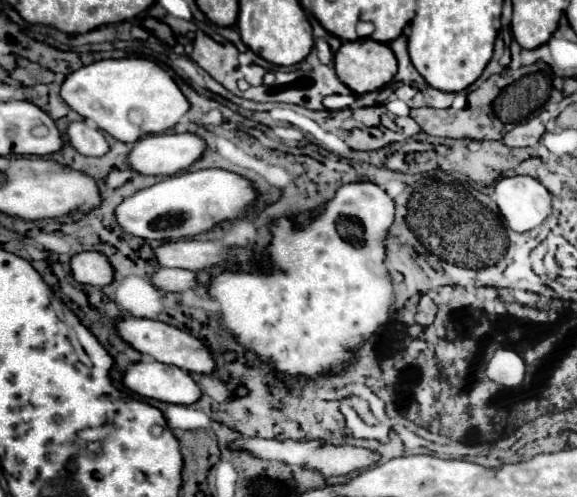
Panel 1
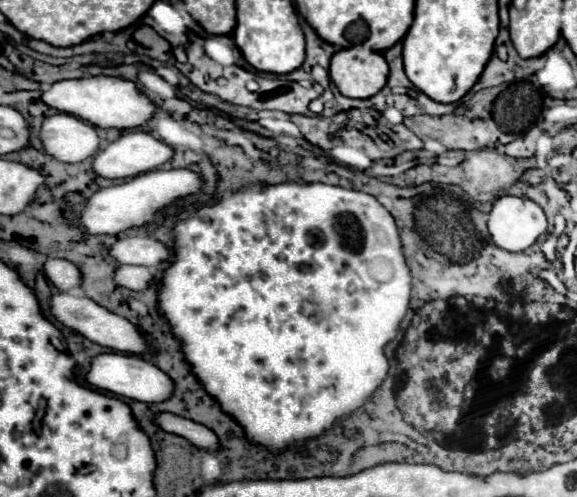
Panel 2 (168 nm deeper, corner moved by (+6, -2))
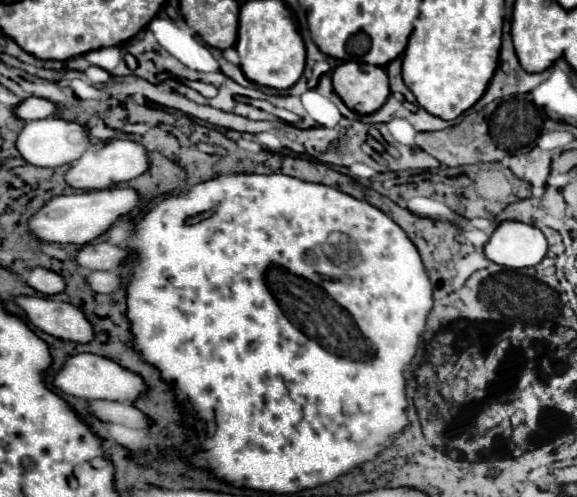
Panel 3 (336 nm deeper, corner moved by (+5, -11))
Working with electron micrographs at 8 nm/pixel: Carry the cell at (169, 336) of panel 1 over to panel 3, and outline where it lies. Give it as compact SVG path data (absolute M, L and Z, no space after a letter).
M20 296L16 302L22 306L30 322L46 334L78 344L88 344L94 340L90 320L74 304L40 296Z

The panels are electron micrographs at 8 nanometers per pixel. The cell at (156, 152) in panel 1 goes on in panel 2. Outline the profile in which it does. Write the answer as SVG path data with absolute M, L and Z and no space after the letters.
M125 131L125 133L119 135L119 139L109 143L107 149L99 151L93 157L91 169L97 177L103 177L103 179L127 179L127 177L133 177L133 175L139 175L139 173L145 173L145 171L153 171L159 165L167 163L171 157L173 157L173 149L169 145L165 145L163 141L151 137L149 133L145 133L145 131Z

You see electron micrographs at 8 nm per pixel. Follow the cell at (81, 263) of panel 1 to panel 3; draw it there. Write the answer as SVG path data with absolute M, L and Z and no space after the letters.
M34 268L34 270L28 274L26 282L28 282L34 290L38 290L40 294L46 294L46 296L60 294L60 292L64 292L64 288L66 288L64 278L62 278L60 274L56 274L56 272L52 272L52 270L46 270L46 268Z

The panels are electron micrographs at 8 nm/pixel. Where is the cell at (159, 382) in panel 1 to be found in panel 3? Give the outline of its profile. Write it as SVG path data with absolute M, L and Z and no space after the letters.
M76 354L66 360L64 368L58 372L54 386L62 392L88 400L110 400L110 402L126 402L132 404L142 396L142 378L128 368L122 368L118 362L96 356L96 354Z

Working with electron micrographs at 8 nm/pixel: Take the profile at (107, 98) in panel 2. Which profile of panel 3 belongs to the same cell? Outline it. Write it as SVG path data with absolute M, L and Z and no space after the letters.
M26 98L20 106L14 108L14 114L20 116L22 120L40 120L40 118L48 118L48 116L54 116L60 108L46 100L46 98Z

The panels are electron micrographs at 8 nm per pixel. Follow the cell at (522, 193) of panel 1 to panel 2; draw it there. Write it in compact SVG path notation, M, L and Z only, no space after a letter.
M503 195L493 203L487 229L495 247L521 253L545 233L547 219L531 199Z

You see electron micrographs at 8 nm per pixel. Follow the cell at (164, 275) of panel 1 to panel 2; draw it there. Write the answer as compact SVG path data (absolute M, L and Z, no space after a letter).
M119 265L113 273L113 279L121 287L127 287L127 289L133 289L133 291L143 291L153 281L153 273L147 267Z

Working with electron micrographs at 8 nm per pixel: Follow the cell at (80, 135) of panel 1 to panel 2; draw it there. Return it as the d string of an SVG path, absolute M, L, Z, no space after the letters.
M55 113L41 123L39 139L47 155L61 163L79 163L93 157L99 149L95 127L75 115Z

